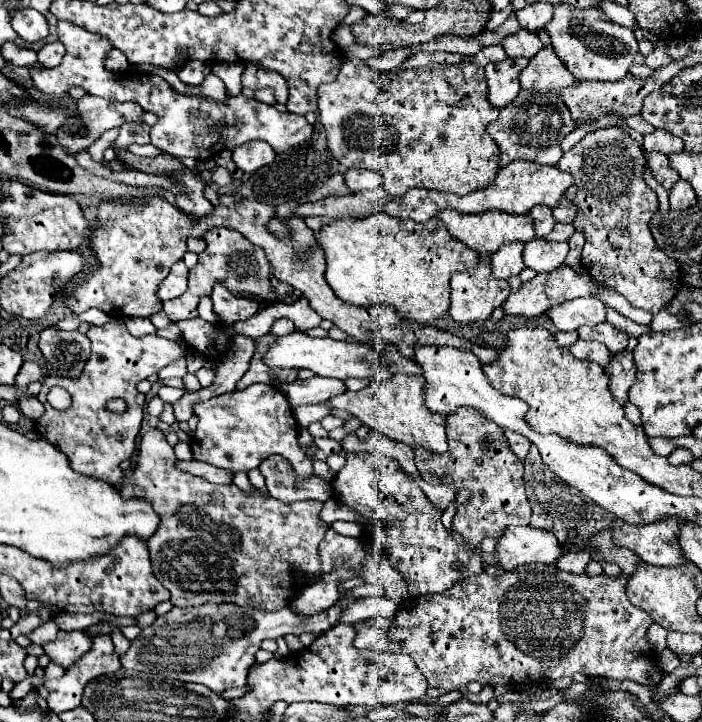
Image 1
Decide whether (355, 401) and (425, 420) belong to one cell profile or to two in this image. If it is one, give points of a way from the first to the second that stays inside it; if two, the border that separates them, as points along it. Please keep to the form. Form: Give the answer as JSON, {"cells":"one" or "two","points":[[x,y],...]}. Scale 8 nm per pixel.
{"cells":"one","points":[[357,403]]}

